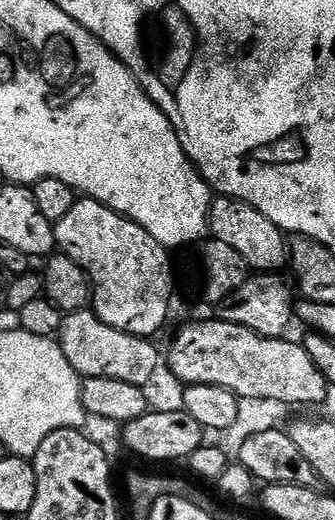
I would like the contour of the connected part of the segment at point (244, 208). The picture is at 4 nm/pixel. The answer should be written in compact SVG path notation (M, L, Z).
M223 196L213 197L212 207L208 209L208 228L211 237L217 242L226 244L237 255L249 271L261 274L276 274L287 267L290 262L290 242L283 230L274 224L274 220L266 220L258 208L236 198Z

